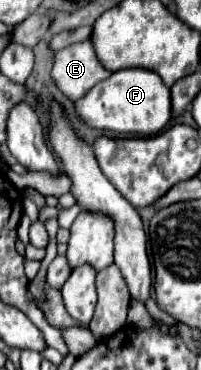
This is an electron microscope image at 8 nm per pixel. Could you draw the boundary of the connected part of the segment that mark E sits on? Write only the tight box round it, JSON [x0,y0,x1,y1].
[51,41,111,101]

